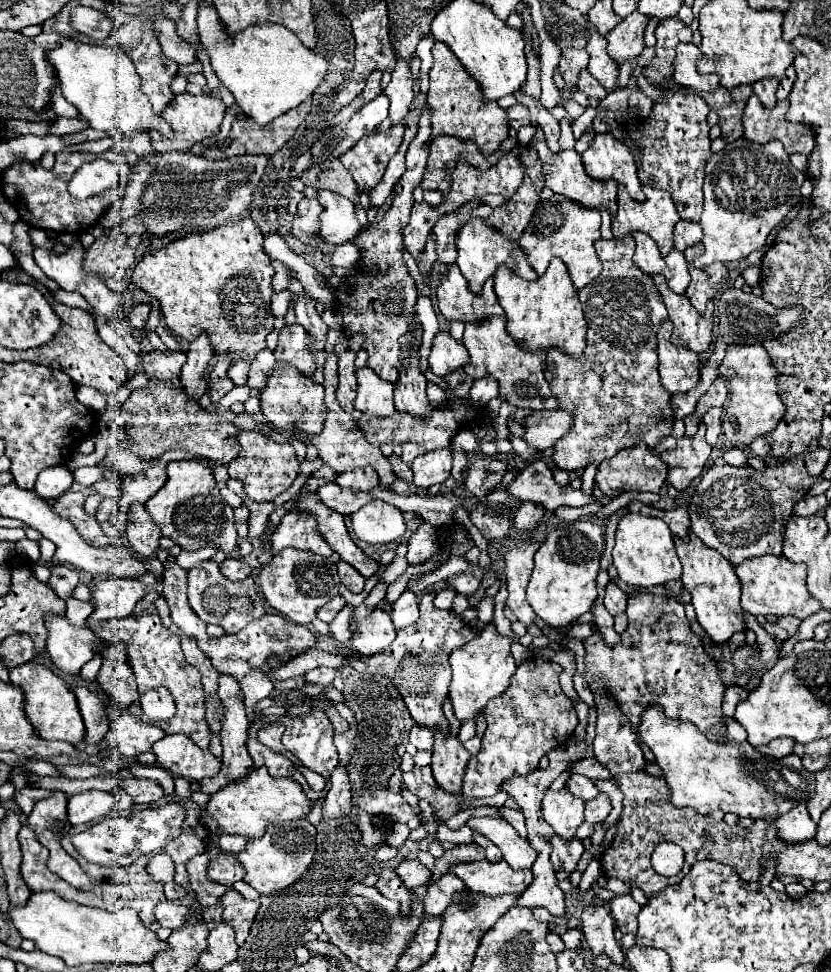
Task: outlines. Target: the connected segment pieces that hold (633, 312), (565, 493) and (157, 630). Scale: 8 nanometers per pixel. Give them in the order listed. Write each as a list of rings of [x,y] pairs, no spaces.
[[[624,235],[622,239],[618,239],[618,237],[614,237],[614,239],[598,239],[598,243],[596,243],[596,253],[598,253],[598,257],[600,257],[604,269],[602,269],[602,273],[600,273],[594,281],[590,281],[584,289],[578,291],[580,303],[582,303],[582,307],[584,307],[584,315],[588,315],[588,345],[586,345],[586,351],[584,351],[580,357],[570,357],[570,355],[558,351],[558,347],[548,349],[548,359],[546,359],[546,365],[544,365],[544,375],[546,375],[548,383],[550,383],[552,393],[554,393],[554,395],[558,397],[558,401],[560,401],[560,409],[570,411],[570,413],[574,415],[574,419],[576,419],[574,425],[572,425],[572,429],[570,429],[562,439],[556,441],[556,445],[554,445],[554,451],[556,451],[556,453],[552,455],[552,459],[556,461],[556,465],[558,465],[560,469],[566,469],[566,471],[584,469],[588,463],[602,463],[604,459],[612,459],[620,449],[634,447],[634,445],[638,445],[638,443],[646,443],[648,447],[654,447],[654,445],[658,443],[658,439],[662,439],[662,437],[666,437],[666,435],[672,433],[674,413],[672,413],[672,409],[670,409],[670,395],[668,395],[668,391],[666,391],[666,389],[662,387],[662,383],[660,383],[660,375],[658,375],[658,355],[656,355],[656,331],[658,331],[660,323],[668,317],[668,311],[666,311],[666,307],[664,307],[664,303],[662,303],[662,297],[660,297],[658,289],[654,287],[650,275],[646,275],[644,271],[640,271],[640,269],[634,265],[634,261],[632,261],[634,245],[636,245],[636,243],[634,243],[632,235]]]
[[[534,461],[526,465],[510,487],[508,493],[514,495],[520,501],[536,501],[542,503],[548,511],[554,511],[560,505],[570,505],[570,507],[584,507],[588,503],[610,503],[614,497],[620,493],[614,493],[612,497],[602,495],[602,499],[596,499],[594,495],[576,491],[576,489],[560,489],[560,485],[554,481],[550,469],[546,467],[544,461]]]
[[[142,601],[134,609],[134,613],[126,619],[112,619],[106,621],[100,629],[94,631],[100,639],[106,643],[126,643],[128,645],[128,663],[136,675],[138,693],[144,695],[150,689],[166,687],[176,701],[176,715],[168,721],[150,721],[156,727],[162,727],[166,733],[184,733],[188,735],[200,749],[208,749],[210,745],[210,727],[204,719],[204,691],[202,691],[202,675],[198,675],[198,669],[190,663],[186,663],[180,639],[172,635],[160,621],[158,611],[154,603]]]

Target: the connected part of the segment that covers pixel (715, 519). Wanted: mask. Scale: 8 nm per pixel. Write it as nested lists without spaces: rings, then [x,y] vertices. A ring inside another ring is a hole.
[[[768,455],[766,471],[756,471],[752,467],[732,467],[720,457],[704,473],[696,485],[696,493],[692,495],[692,531],[704,541],[704,545],[720,551],[734,567],[746,559],[766,553],[782,555],[782,523],[793,514],[791,511],[796,501],[812,489],[815,480],[808,475],[802,457],[782,461]],[[796,481],[803,481],[802,489],[798,489]]]

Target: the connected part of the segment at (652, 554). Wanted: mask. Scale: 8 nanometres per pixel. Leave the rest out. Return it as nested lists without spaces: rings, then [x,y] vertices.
[[[626,513],[618,521],[612,561],[618,577],[634,589],[650,589],[654,585],[664,585],[670,579],[678,579],[682,571],[668,525],[662,519],[642,517],[638,513]]]

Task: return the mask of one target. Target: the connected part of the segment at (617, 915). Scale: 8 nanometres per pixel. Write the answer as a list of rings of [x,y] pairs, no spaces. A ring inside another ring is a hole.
[[[624,893],[620,897],[614,897],[610,901],[610,909],[612,909],[612,915],[616,919],[616,927],[622,931],[622,933],[636,933],[638,931],[638,911],[642,909],[630,893]]]

